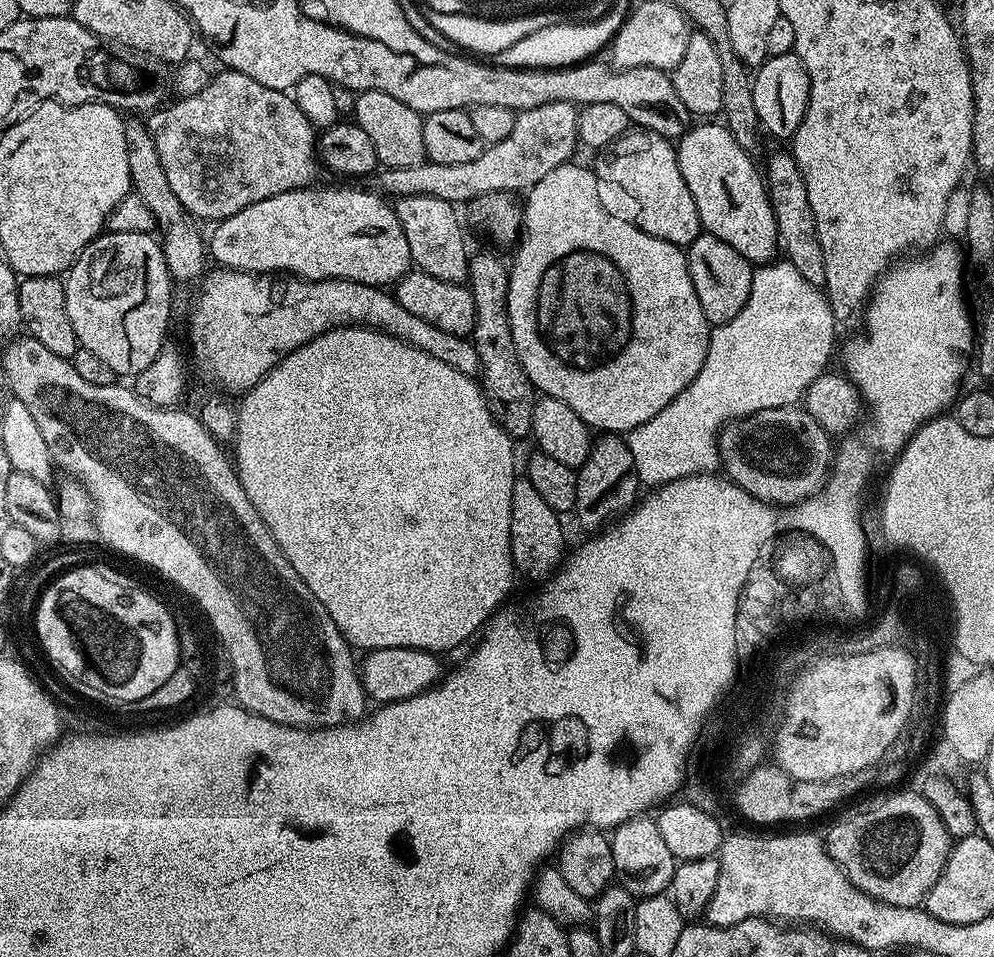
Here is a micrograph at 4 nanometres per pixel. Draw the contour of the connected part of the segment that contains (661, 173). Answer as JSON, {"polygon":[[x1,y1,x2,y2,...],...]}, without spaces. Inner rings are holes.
{"polygon":[[636,126,622,133,597,156,600,156,594,163,597,177,601,181,609,180,632,199,636,207,634,222,642,231,681,246,692,244,694,238,700,236,698,206,694,206,694,197,686,187,686,178,682,178,682,170,678,170,676,149,669,137]]}

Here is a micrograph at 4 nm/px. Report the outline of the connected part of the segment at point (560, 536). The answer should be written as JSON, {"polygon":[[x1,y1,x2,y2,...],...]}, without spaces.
{"polygon":[[526,476,519,477,511,500,511,556,513,567,532,580,547,579,566,552,561,515,547,505]]}

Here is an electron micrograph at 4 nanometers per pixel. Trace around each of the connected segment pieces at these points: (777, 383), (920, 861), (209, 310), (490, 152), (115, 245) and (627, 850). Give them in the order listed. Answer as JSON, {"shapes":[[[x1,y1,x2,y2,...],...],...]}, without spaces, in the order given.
{"shapes":[[[787,258,759,265,752,273,746,306,742,306,730,322,711,329,706,362,702,362,702,370,698,370,694,382,690,382,670,406,658,410,650,422,642,422,642,426,627,433,626,443,638,480,640,476,642,483,659,486,687,476,715,473,721,467,718,437,724,425,752,416,758,410,799,405,810,382,829,367,828,359,836,344,836,327,838,321,828,305,827,295,806,282]],[[919,791,896,792,885,798,881,804,868,808,865,812,856,812,845,820,840,820,826,835,826,847,836,865,850,878,858,890,884,904,914,908,923,905,928,899,928,891,938,882,942,870,948,861,948,854,954,847,954,841,948,835,942,818]],[[217,267,216,272,209,271,199,281,200,293,196,296,196,305,188,316,188,340,192,343,192,356,202,363,208,364,208,376,216,384,221,384,228,394,248,393,283,356,289,356,306,342,318,338,331,328,345,326,367,326,386,332,414,346,418,350,428,352,430,358,438,358,438,362,446,362,446,366,454,366,458,374,476,378,480,375,480,359,475,343,468,336,446,334,446,330,438,330,438,326,430,326,426,318,418,318,418,314,410,314,406,306,396,300,391,291,374,284,359,284,353,280,304,280,301,276,291,274,257,274,255,272,236,272,232,268]],[[546,102,542,106,534,106,532,110,517,112,514,130,510,130,510,135,502,138,502,142,487,145,484,152,474,158,474,162,454,162,454,166,446,166,425,159,418,166,384,168,379,173,380,184,392,198,426,194,442,198,453,206,464,206,474,197,491,192,523,193,542,182,550,170,569,163,575,148,578,148,577,105]],[[105,231,84,247,82,254,74,261,72,267,68,269,63,277,63,282,64,293,66,294,66,314,70,314,70,326,74,326,74,334,78,338,80,347,90,350,90,354,95,354,97,358,102,358,102,362,106,362,106,366,110,366,110,370,114,370,117,378,124,378,124,376,135,378,139,376,142,370,146,370,146,366,150,366,150,362,157,360,161,352,165,351,164,339,168,336,168,319,172,316,172,286,174,287,174,279,168,272,161,241,155,235,146,232,118,234,117,232]],[[651,815,635,816,622,822,617,828,611,829,610,839,619,887,630,890,630,894,637,898,659,896,671,889,678,861,674,854,670,854,662,839,662,830,658,830]]]}

